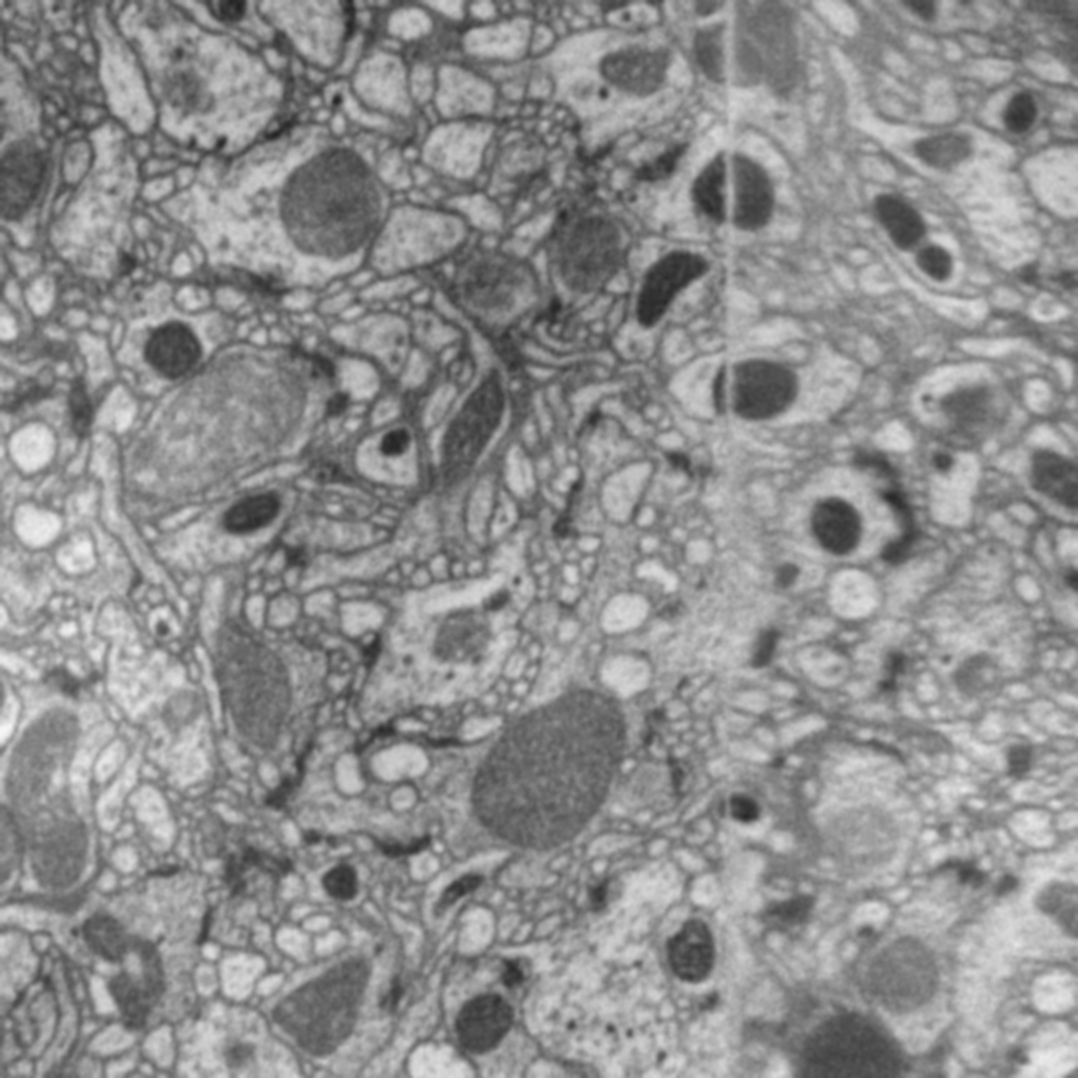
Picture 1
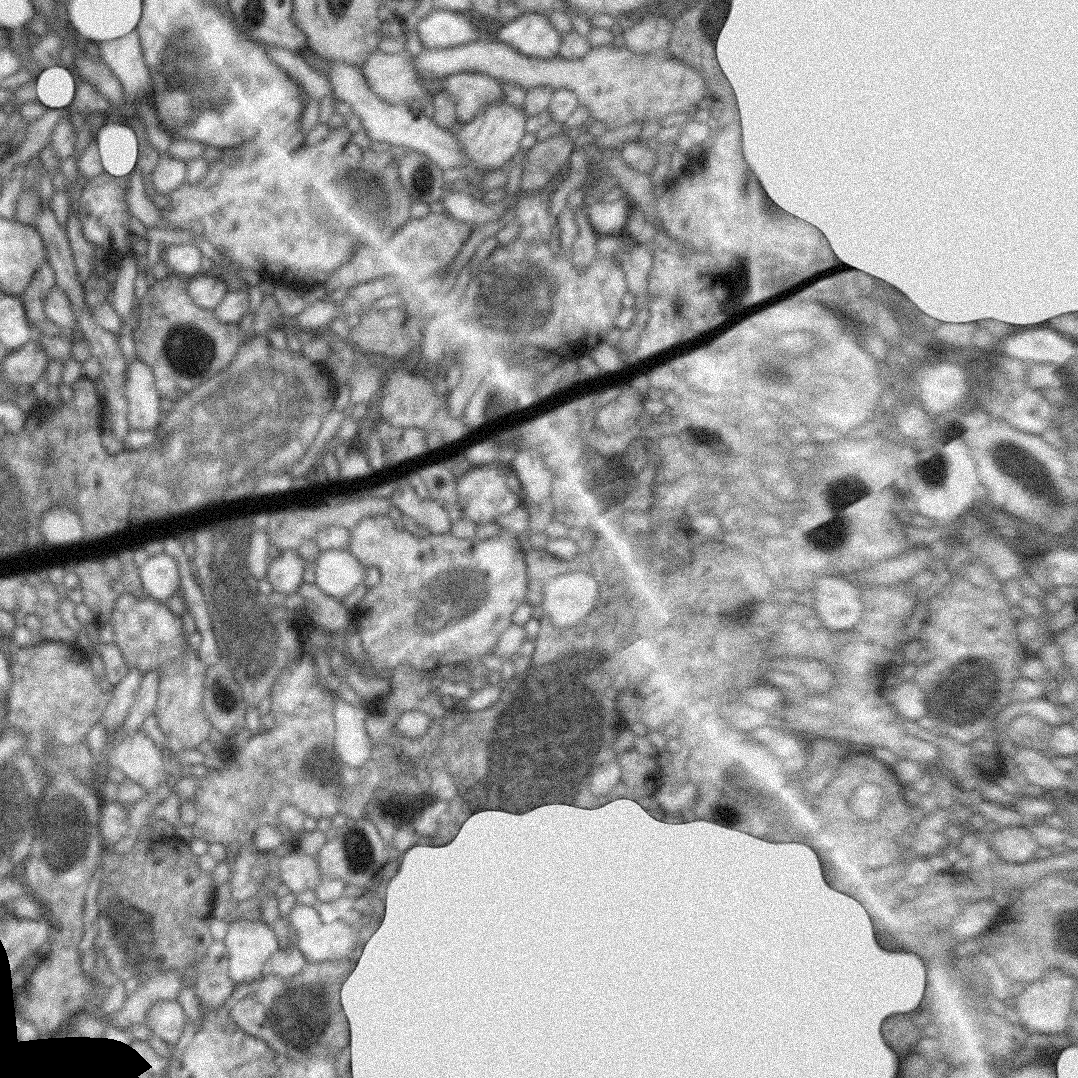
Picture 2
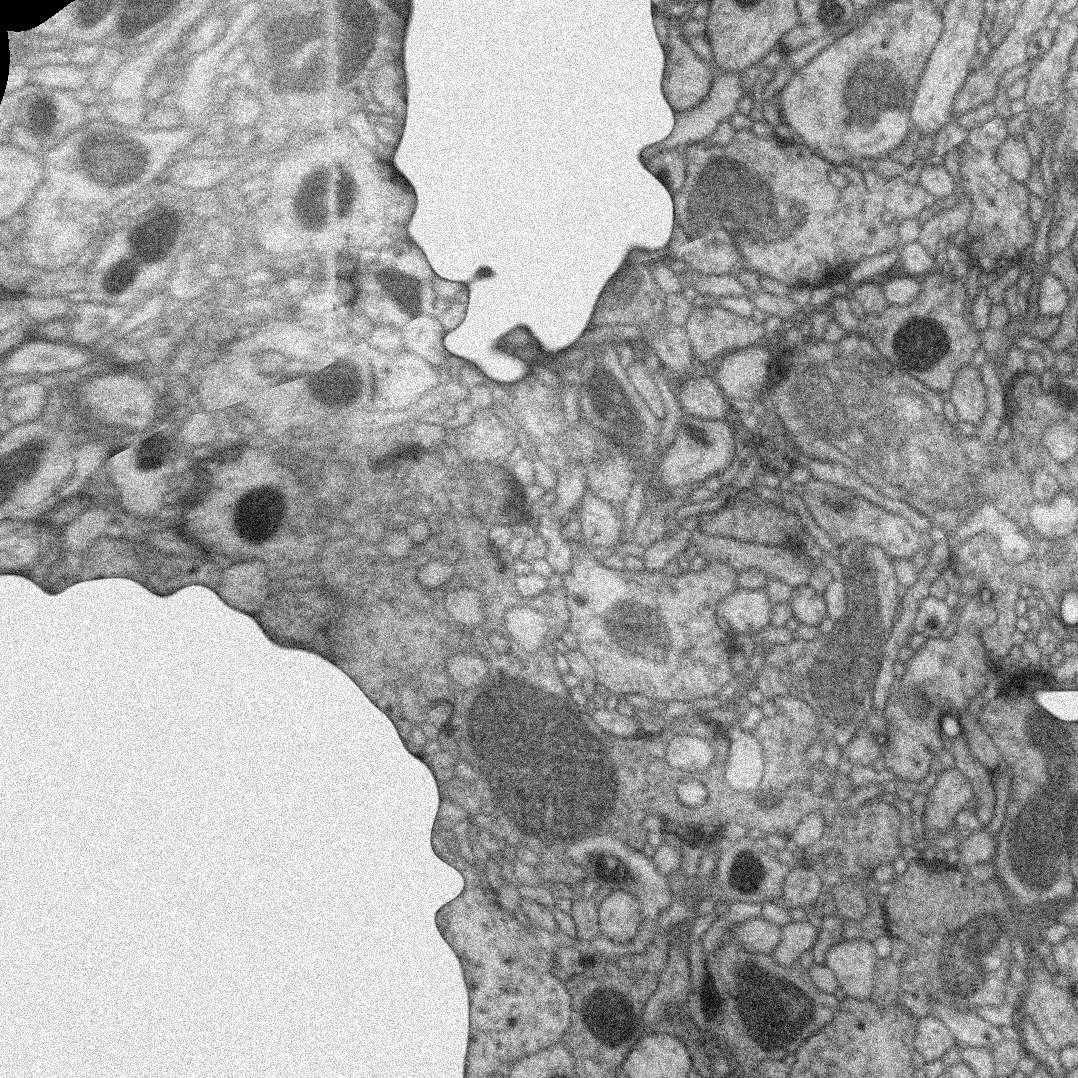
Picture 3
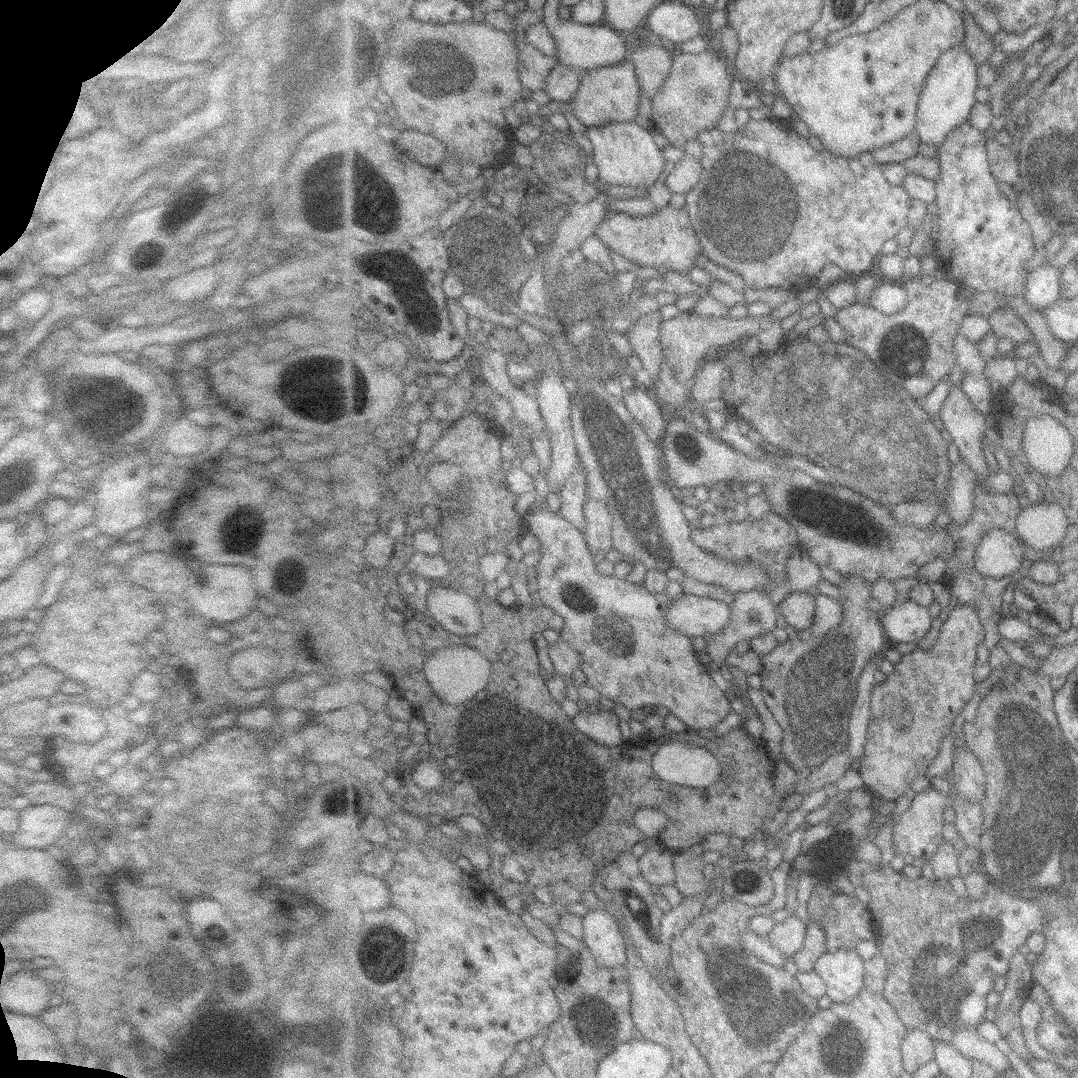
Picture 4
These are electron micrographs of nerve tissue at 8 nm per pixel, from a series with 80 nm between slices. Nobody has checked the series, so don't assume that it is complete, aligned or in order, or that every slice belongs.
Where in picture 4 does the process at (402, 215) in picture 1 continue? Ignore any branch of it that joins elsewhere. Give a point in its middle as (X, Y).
(668, 238)

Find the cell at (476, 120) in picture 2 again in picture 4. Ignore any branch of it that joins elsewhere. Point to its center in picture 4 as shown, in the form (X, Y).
(627, 157)

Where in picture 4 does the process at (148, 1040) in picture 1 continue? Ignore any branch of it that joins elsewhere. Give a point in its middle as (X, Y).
(919, 1049)

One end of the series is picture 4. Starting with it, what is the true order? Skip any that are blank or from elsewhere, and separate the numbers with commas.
4, 1, 3, 2

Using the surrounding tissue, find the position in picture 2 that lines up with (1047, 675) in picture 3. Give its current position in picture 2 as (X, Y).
(46, 638)

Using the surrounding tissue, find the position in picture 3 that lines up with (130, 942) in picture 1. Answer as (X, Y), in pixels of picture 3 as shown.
(964, 936)

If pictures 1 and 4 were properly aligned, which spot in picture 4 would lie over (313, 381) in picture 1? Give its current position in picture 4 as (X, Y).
(764, 381)

